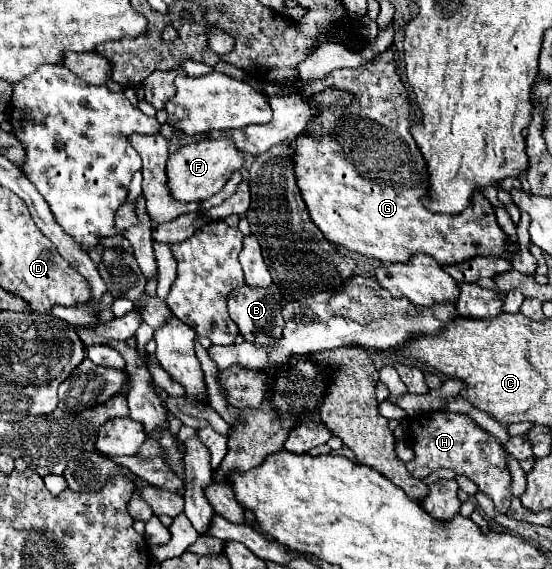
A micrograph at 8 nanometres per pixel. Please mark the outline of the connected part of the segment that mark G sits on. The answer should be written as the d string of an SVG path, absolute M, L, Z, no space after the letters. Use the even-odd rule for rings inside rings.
M385 50L385 54L375 56L371 64L361 68L341 68L323 80L309 82L303 90L299 90L299 94L313 96L327 88L353 92L353 106L323 110L323 114L313 120L311 134L299 136L293 146L297 150L295 172L303 200L313 222L329 242L351 252L379 258L381 262L409 262L411 256L419 252L435 258L439 266L459 264L475 256L503 256L509 240L497 224L491 202L483 194L475 194L475 202L471 202L463 214L451 216L427 210L427 162L423 162L423 154L411 136L411 122L415 122L417 114L409 102L403 82L399 80L391 50Z

